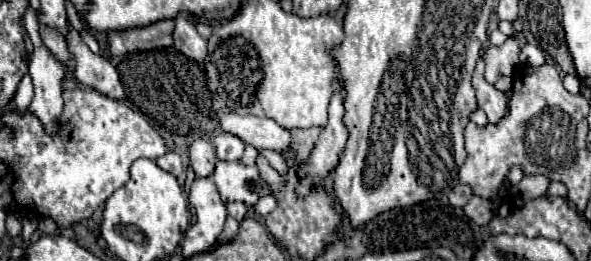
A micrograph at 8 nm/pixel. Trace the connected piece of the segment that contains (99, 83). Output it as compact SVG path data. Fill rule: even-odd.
M69 25L69 35L65 39L69 51L75 57L75 69L73 69L75 79L111 99L123 99L125 95L123 85L109 59L103 55L95 55L71 25Z

